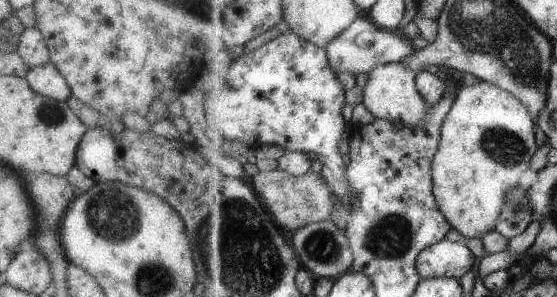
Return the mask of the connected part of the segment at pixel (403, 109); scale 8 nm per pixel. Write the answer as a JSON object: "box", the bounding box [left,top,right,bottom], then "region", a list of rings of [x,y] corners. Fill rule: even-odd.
{"box":[364,62,430,126],"region":[[[403,62],[379,64],[369,73],[368,84],[364,87],[364,105],[375,118],[391,120],[399,126],[416,126],[427,115],[430,105],[419,93],[416,86],[417,72]]]}

